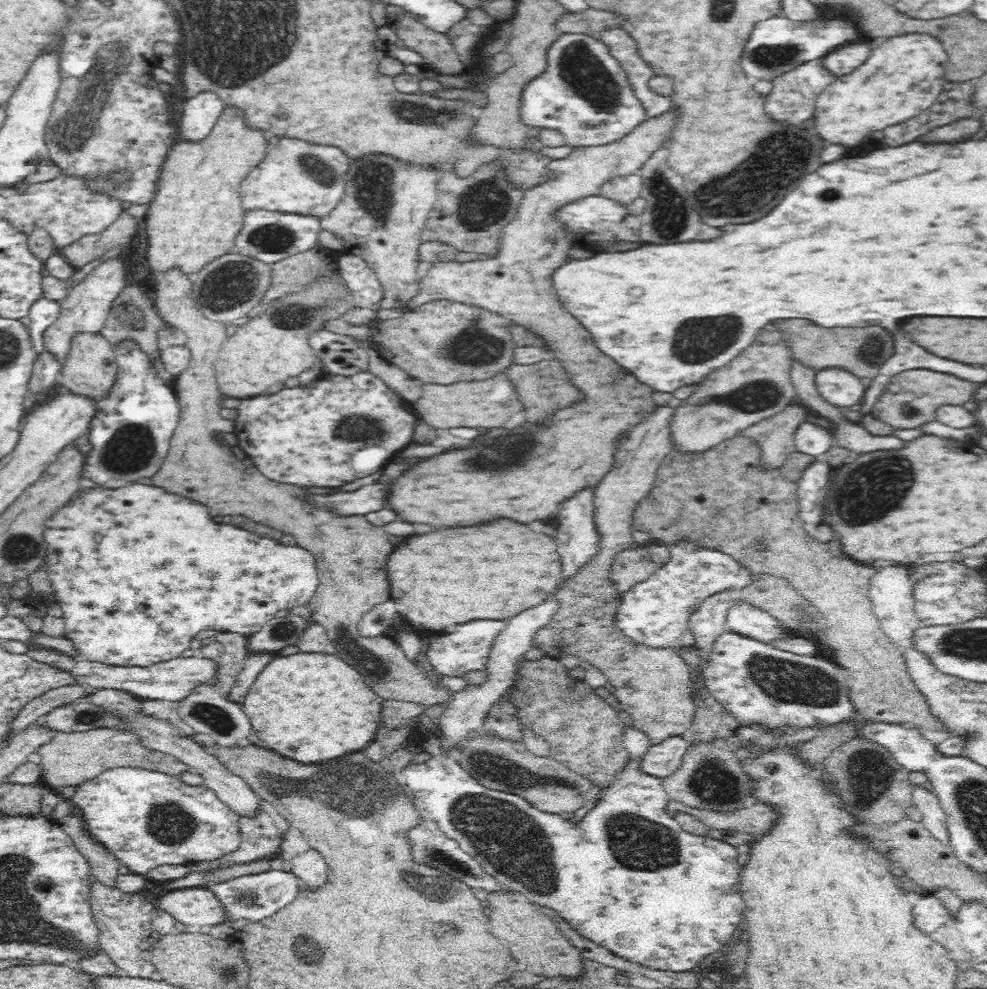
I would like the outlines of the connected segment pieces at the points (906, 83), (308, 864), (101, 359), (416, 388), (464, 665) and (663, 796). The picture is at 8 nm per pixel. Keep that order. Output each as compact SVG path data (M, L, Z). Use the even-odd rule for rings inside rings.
M922 34L890 38L878 46L860 68L836 78L826 92L817 96L812 128L828 144L856 148L864 144L870 134L892 124L902 124L924 112L942 92L944 66L946 54L938 40Z
M309 849L290 859L286 868L310 887L319 887L327 880L327 866L316 851Z
M81 333L73 339L69 355L64 360L61 368L59 382L66 386L66 390L74 396L90 399L98 403L108 398L110 390L114 386L117 375L117 363L113 345L106 342L101 334L88 335Z
M373 354L368 359L368 370L382 379L390 388L393 388L403 400L416 402L424 394L424 384L418 378L412 378L407 372L404 372L399 366L389 363L385 359Z
M472 620L468 624L458 624L456 632L446 634L432 634L427 638L428 661L446 676L463 676L464 674L484 670L487 656L490 652L494 638L506 628L506 622L494 622L494 620Z
M455 755L446 758L432 756L424 763L406 765L401 768L401 776L406 782L405 787L414 795L415 804L418 808L424 810L427 817L433 820L448 838L456 840L461 849L478 861L488 874L494 876L505 887L510 888L512 892L520 894L525 900L530 900L538 906L548 906L558 911L574 928L578 928L578 932L582 932L590 940L598 942L600 946L606 946L608 950L612 950L614 954L618 954L618 956L622 956L626 960L632 960L632 962L656 968L656 970L686 972L686 970L692 970L694 966L700 966L706 960L706 956L712 956L712 954L720 952L722 946L730 940L730 936L738 928L738 924L742 922L742 908L744 908L744 904L742 904L742 898L738 896L738 888L736 888L738 886L738 882L736 882L736 874L738 874L738 864L736 864L738 854L736 854L736 850L726 841L712 839L704 834L686 832L674 817L668 816L663 808L666 801L670 798L662 786L661 779L640 772L639 759L628 759L626 761L624 768L617 774L616 780L610 786L604 787L600 792L600 802L588 812L580 824L572 824L564 815L556 816L555 814L540 812L515 794L500 792L499 790L482 786L457 763ZM676 838L680 840L680 860L678 860L676 868L672 868L674 872L650 872L650 870L656 870L660 866L668 866L668 864L676 862L676 850L678 850Z

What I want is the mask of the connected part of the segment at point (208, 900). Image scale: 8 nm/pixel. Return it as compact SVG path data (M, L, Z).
M191 887L168 891L161 896L156 909L169 912L173 918L187 926L214 926L227 923L226 907L210 888Z

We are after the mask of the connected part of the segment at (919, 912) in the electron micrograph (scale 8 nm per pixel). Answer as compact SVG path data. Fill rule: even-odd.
M924 894L913 907L914 922L926 935L934 933L953 919L953 915L933 894Z

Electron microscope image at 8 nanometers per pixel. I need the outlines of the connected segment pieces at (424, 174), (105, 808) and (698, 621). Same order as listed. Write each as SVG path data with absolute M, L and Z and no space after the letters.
M366 154L366 156L358 156L357 159L349 160L349 167L346 168L346 172L343 173L343 195L341 199L335 204L333 209L330 209L330 212L327 212L323 217L320 218L319 223L321 224L322 229L326 229L340 238L345 243L344 251L346 253L358 254L362 260L364 260L367 265L370 267L370 270L373 271L374 276L377 276L378 284L381 284L381 299L378 300L377 308L396 308L404 307L404 302L410 300L411 296L416 294L416 290L419 288L420 277L416 274L416 266L419 264L416 261L417 248L422 243L421 232L424 226L424 222L430 214L430 209L432 204L436 202L436 183L439 181L440 176L442 175L442 170L434 168L434 166L422 166L422 164L414 164L414 162L400 162L398 158L392 158L388 154Z
M116 767L105 770L92 780L88 780L84 784L78 784L76 786L76 792L69 802L72 807L75 807L78 815L83 820L83 826L87 834L90 835L90 838L95 840L100 846L103 846L111 855L114 855L122 866L128 866L134 874L145 875L149 870L156 868L156 866L162 866L162 864L189 864L214 860L215 858L220 858L223 854L236 850L241 841L239 831L240 816L232 812L215 795L215 792L212 792L205 784L202 786L188 786L181 781L180 777L168 776L162 771L156 771L154 769Z
M722 590L708 596L700 603L696 614L689 616L688 628L696 637L696 649L699 655L710 652L710 644L717 642L721 634L731 632L726 626L728 610L735 602L734 590Z

